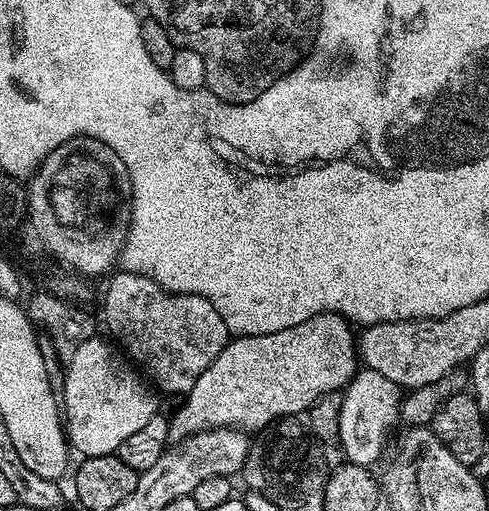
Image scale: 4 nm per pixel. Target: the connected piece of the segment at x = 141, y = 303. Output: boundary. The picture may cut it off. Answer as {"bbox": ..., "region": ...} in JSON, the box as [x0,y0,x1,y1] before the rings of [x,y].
{"bbox":[104,272,230,394],"region":[[[119,272],[107,278],[108,290],[104,293],[104,321],[112,332],[111,340],[147,374],[161,394],[188,394],[198,375],[228,346],[230,334],[222,315],[204,297],[169,293],[146,275]]]}

